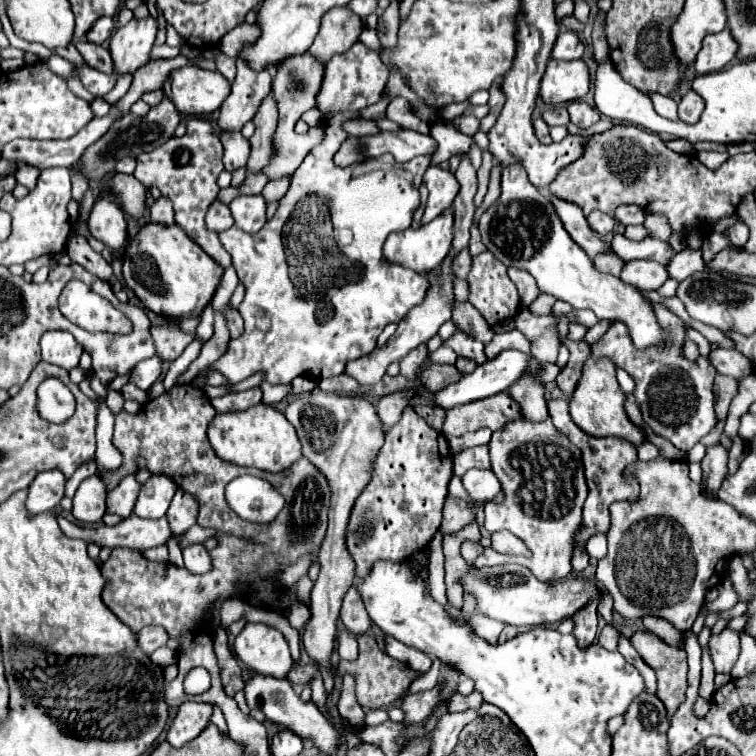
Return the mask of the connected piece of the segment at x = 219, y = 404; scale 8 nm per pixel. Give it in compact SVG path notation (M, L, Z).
M250 388L244 392L232 392L226 396L210 398L210 404L222 412L222 410L246 410L250 406L256 406L262 402L262 390L260 388Z

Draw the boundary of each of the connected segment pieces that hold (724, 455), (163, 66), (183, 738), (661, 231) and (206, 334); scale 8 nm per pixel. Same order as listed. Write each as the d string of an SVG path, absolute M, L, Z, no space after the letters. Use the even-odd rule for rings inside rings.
M718 444L718 446L708 446L706 456L702 458L702 490L706 496L716 496L724 476L726 476L726 464L728 464L728 450Z
M176 56L172 60L150 60L148 64L144 64L142 68L138 68L134 72L134 82L130 86L130 90L126 92L124 98L120 98L116 102L116 106L128 114L130 112L130 106L140 100L140 96L144 92L150 92L150 90L156 90L156 88L162 88L164 80L168 78L170 70L174 68L180 68L180 66L186 66L188 60L182 58L182 56Z
M202 702L182 704L166 734L166 742L174 748L184 746L186 742L194 740L208 726L210 716L212 716L210 704L202 704Z
M648 212L644 226L646 226L646 228L652 232L652 236L658 238L658 240L668 240L670 234L672 234L672 226L670 226L670 222L668 222L668 218L666 218L664 214L650 214L650 212Z
M208 304L204 308L204 312L202 312L202 322L196 328L196 338L200 338L200 340L206 342L212 334L214 334L214 320L212 320L212 308Z

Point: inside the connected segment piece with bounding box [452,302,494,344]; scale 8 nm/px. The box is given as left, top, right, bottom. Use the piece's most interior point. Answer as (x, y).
(466, 317)

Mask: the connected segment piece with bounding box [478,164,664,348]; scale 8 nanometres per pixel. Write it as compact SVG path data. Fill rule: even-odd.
M510 164L502 170L500 198L480 216L480 234L484 246L498 256L506 266L528 270L540 292L572 304L574 308L588 308L600 320L622 320L630 328L630 336L638 348L648 348L664 340L650 300L638 288L624 284L620 278L596 270L588 254L570 238L550 200L530 184L522 164Z

